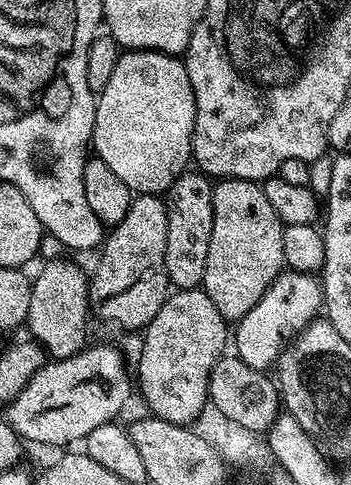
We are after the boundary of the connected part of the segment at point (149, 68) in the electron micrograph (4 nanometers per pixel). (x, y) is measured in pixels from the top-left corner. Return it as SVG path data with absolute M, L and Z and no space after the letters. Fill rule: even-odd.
M124 50L110 82L96 96L96 121L92 131L91 147L95 155L134 194L164 194L168 187L189 167L192 154L192 131L196 125L196 103L190 78L183 59L167 56L165 52Z

